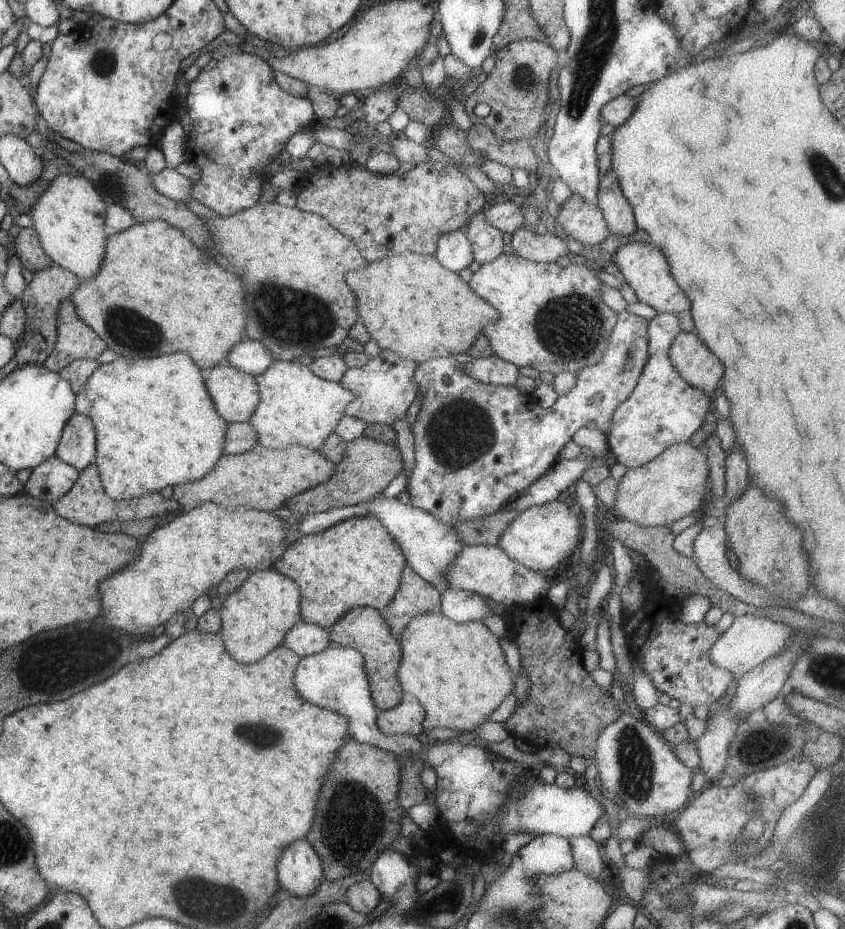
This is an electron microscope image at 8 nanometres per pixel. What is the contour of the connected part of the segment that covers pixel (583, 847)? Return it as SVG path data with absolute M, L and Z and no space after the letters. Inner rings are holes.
M589 835L569 838L569 846L574 861L574 869L597 879L603 867L603 858L599 854L597 844Z

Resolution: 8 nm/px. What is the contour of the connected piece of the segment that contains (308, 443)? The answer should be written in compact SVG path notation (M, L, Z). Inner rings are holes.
M274 361L253 378L257 384L257 408L249 416L257 445L288 448L298 445L317 451L325 436L333 433L343 410L353 401L353 394L340 383L325 381L313 375L307 366L295 361Z

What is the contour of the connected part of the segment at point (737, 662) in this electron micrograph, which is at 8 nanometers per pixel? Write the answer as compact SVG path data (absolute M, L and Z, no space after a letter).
M750 611L743 616L734 618L731 626L713 642L707 652L707 658L713 666L727 670L732 676L739 678L745 672L756 668L757 664L767 660L769 656L779 654L785 648L785 644L791 644L793 632L793 629L781 622L772 622L761 615L755 616Z

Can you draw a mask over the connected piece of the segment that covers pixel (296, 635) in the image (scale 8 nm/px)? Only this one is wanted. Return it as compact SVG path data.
M298 621L285 632L281 645L289 648L297 657L305 657L327 648L329 631L314 623Z

